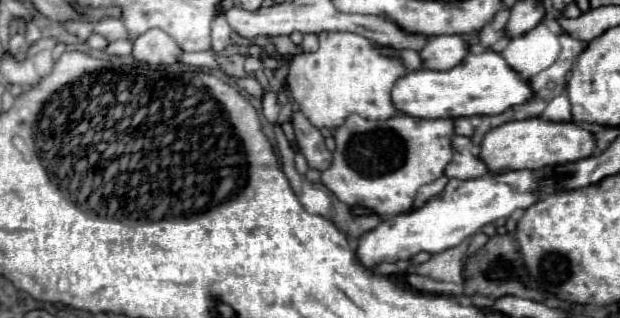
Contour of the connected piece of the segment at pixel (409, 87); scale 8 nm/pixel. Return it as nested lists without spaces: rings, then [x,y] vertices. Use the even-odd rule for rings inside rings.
[[[494,50],[482,54],[466,54],[462,64],[446,72],[416,70],[402,76],[394,90],[392,102],[402,114],[416,118],[470,118],[476,114],[500,114],[510,106],[526,104],[534,98],[534,90],[508,62]]]

